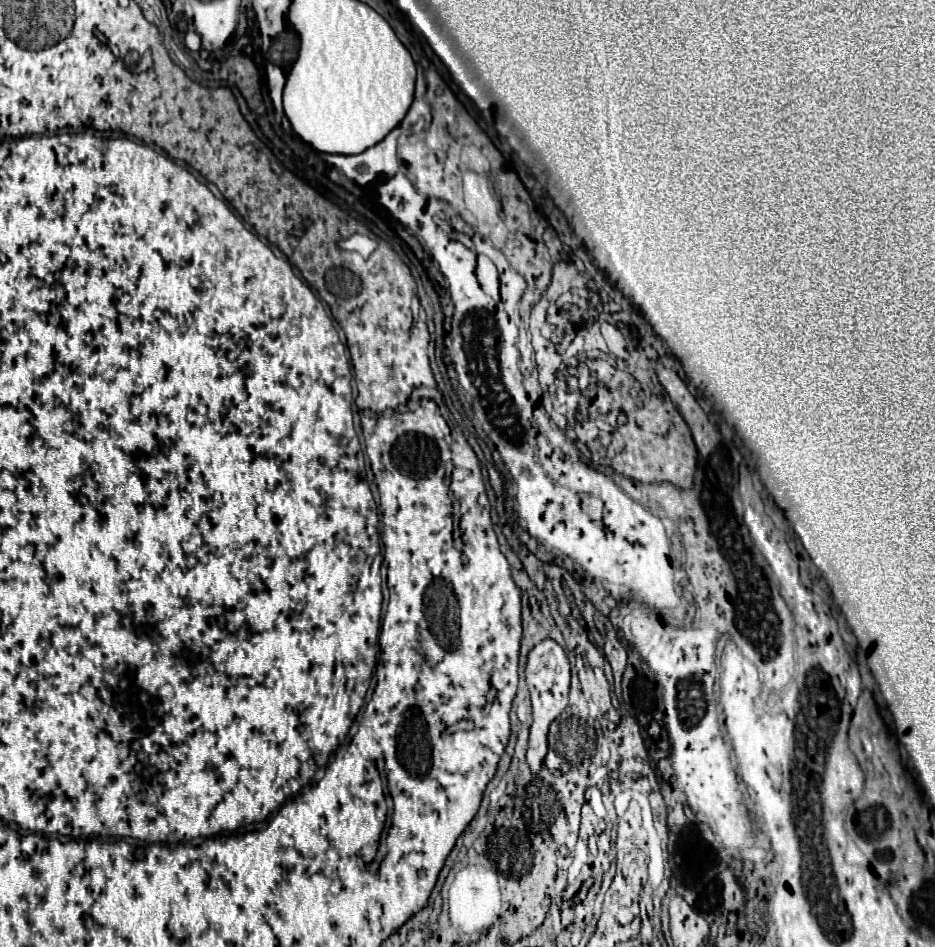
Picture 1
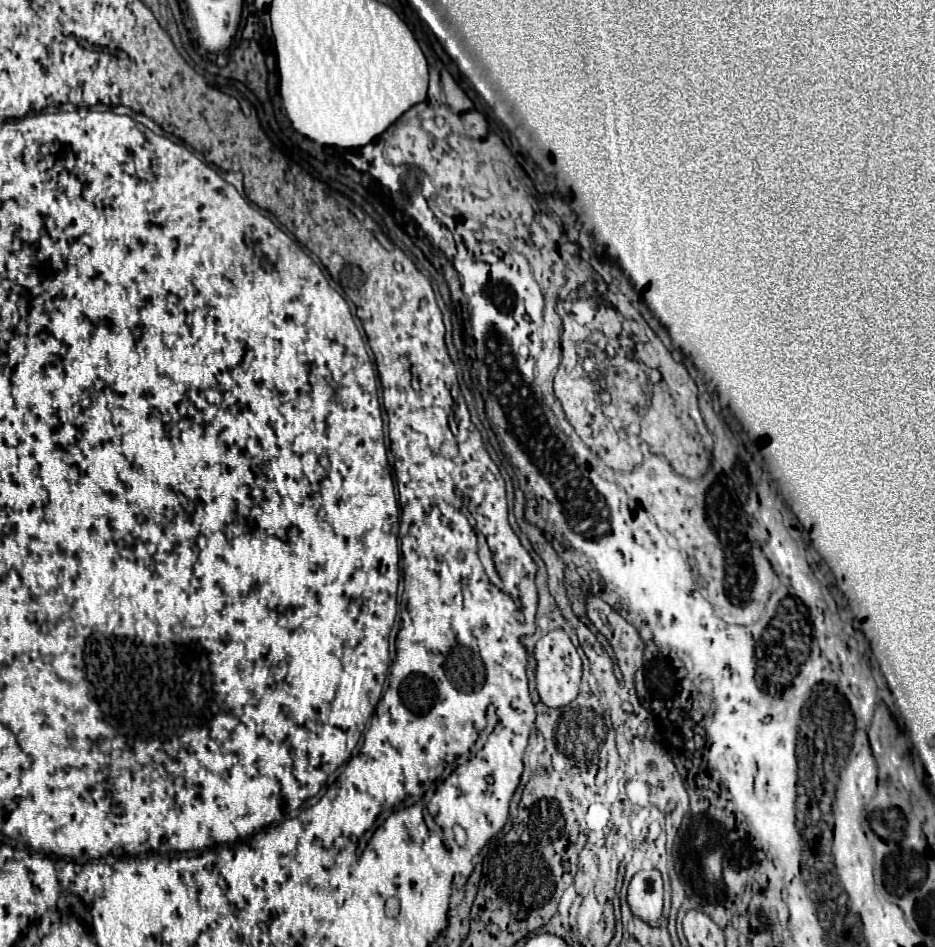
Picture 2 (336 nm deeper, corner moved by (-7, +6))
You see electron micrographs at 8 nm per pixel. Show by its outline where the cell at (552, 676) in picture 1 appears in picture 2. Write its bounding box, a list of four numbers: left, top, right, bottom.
[535,629,581,707]

